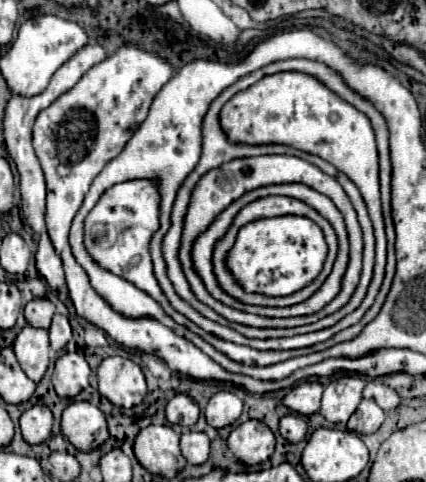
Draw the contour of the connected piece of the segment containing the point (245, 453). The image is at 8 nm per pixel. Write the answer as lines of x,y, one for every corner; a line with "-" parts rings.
247,420
231,430
227,444
241,464
255,466
271,458
275,450
275,434
267,424
259,420

